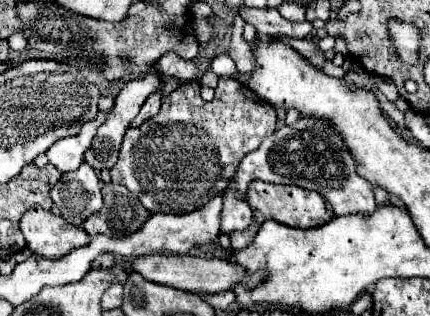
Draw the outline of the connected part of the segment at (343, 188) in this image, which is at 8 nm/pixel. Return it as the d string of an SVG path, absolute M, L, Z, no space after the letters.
M301 116L295 124L279 128L273 136L267 136L255 152L249 152L237 172L235 172L235 190L237 198L247 196L247 188L253 180L263 180L271 184L293 184L299 188L319 192L331 206L337 216L345 214L371 214L375 210L373 188L357 172L357 162L347 152L343 138L327 124L313 116Z

